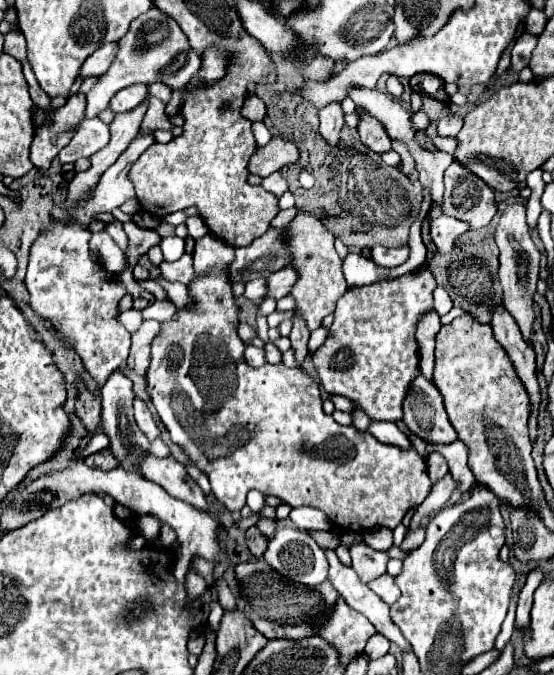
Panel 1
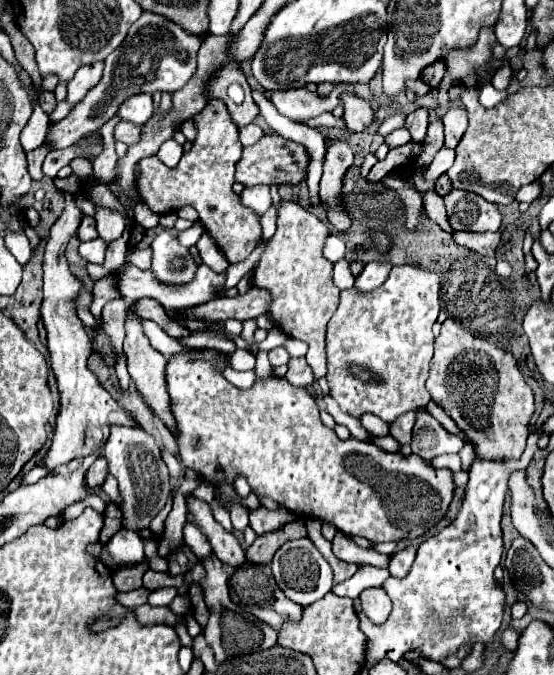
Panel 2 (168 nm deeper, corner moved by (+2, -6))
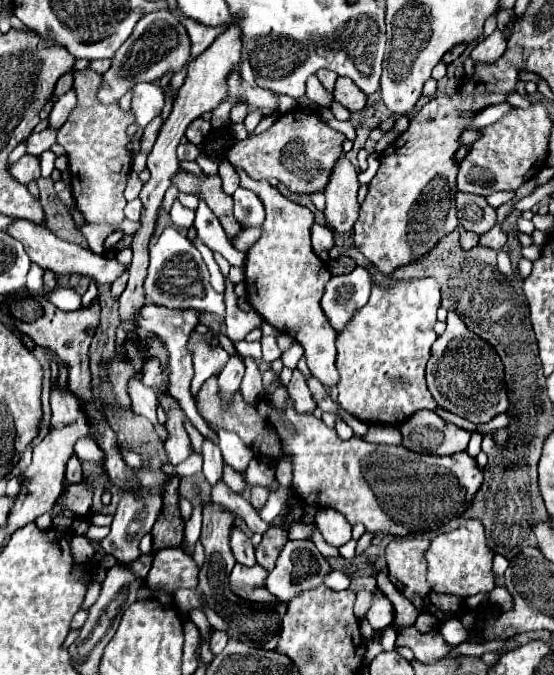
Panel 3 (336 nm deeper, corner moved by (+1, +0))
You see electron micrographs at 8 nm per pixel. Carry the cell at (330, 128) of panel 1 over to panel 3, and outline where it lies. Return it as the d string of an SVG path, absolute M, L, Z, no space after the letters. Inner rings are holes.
M340 158L324 190L326 196L324 216L328 226L338 234L350 232L354 222L358 220L358 208L360 208L356 202L358 188L360 184L356 168L346 158Z

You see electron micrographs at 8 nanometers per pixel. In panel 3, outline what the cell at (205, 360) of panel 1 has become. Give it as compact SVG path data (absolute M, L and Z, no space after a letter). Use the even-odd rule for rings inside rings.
M214 376L208 378L198 394L198 412L212 430L224 428L238 434L256 454L272 458L274 462L290 458L294 462L292 488L306 504L334 508L344 514L350 524L362 522L368 532L408 536L438 530L470 508L484 482L476 458L468 456L468 452L442 458L414 454L404 446L370 444L358 436L340 440L336 430L328 428L316 416L298 414L290 400L284 414L280 414L270 400L262 398L256 404L246 404L238 392L230 408L222 408L216 382ZM286 424L294 426L296 432L290 432Z

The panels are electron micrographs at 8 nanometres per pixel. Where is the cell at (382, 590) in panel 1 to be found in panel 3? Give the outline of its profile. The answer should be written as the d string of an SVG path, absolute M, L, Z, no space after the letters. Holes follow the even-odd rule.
M376 590L376 594L378 594L378 598L374 600L372 608L368 610L366 620L370 622L372 628L380 630L380 628L390 626L390 622L392 622L392 608L390 608L390 600L380 590Z

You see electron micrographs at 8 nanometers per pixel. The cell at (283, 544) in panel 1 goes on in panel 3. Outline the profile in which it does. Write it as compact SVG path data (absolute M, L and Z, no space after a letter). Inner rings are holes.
M288 540L278 556L276 568L266 576L266 590L280 602L288 602L302 590L322 584L328 570L328 560L312 540Z

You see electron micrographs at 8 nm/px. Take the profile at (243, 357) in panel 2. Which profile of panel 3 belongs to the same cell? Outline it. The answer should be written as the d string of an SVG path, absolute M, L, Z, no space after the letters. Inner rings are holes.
M230 356L224 370L218 374L218 390L220 390L220 398L222 398L224 406L230 406L234 394L240 388L242 376L244 376L242 356Z

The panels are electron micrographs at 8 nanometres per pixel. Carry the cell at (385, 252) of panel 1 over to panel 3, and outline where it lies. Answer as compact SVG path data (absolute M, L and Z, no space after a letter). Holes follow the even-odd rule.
M354 268L350 274L332 276L324 288L320 306L334 330L340 334L346 322L368 302L372 288L370 272L366 268Z

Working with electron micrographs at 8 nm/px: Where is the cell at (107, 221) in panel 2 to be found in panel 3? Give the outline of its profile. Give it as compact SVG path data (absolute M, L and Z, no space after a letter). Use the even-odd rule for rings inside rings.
M90 68L76 70L74 74L74 92L78 98L76 108L70 112L66 124L58 130L56 142L64 146L68 156L68 170L72 176L76 206L82 212L84 220L90 224L120 224L124 220L124 188L126 178L132 170L132 152L128 152L130 138L126 128L134 124L132 110L122 110L118 102L102 104L96 94L102 86L102 74L96 74Z

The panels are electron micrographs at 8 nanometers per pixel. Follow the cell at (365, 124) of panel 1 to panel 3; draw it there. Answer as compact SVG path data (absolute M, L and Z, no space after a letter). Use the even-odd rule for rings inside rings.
M338 78L332 94L334 94L334 100L346 106L350 112L360 112L366 106L366 96L350 78Z

